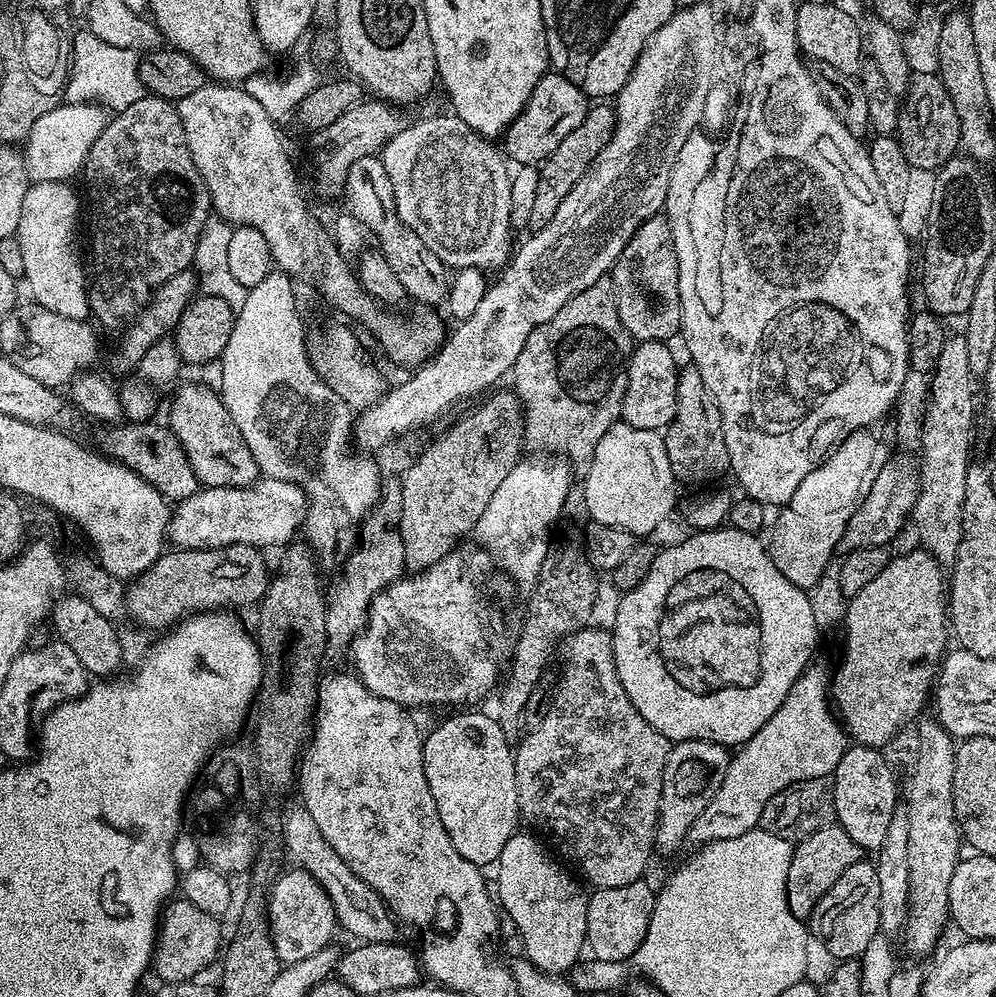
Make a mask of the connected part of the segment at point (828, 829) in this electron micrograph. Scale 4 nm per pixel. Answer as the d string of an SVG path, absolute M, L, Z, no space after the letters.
M831 824L808 835L795 843L792 849L789 873L786 874L786 894L788 905L798 919L807 921L818 902L838 882L838 878L848 867L859 863L864 856L864 850L854 842L843 827Z

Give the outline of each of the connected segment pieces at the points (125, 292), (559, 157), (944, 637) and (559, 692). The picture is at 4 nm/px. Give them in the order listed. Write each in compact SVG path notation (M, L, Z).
M145 94L138 102L134 102L132 106L126 106L121 112L115 113L105 123L102 134L90 146L82 169L83 178L84 188L88 191L88 248L86 244L86 252L87 255L88 252L92 255L92 264L90 260L90 279L88 281L88 311L91 319L93 321L96 319L102 327L121 327L120 329L123 329L125 325L135 321L139 317L147 304L152 301L152 297L155 296L156 291L167 280L174 278L174 274L185 271L191 265L188 263L191 260L193 263L197 259L197 251L200 247L200 236L203 233L203 226L210 217L210 197L208 189L204 187L200 179L200 171L196 168L194 158L190 154L190 146L186 142L186 130L182 126L182 118L178 114L176 104L161 96Z
M600 102L597 106L589 107L586 118L566 138L562 138L562 143L558 145L558 150L550 154L547 160L539 165L540 177L538 178L537 192L534 194L533 209L530 211L527 227L535 230L545 228L554 218L558 206L562 206L562 198L570 194L570 190L580 179L587 174L588 169L600 157L600 151L607 146L612 139L612 132L616 128L616 114L607 103Z
M917 550L917 552L904 552L901 556L893 555L888 561L888 565L870 581L867 586L862 586L856 596L847 601L848 613L844 616L844 657L840 660L836 672L830 676L830 696L834 701L835 711L842 721L847 735L855 743L864 744L867 748L883 749L884 744L888 744L920 711L924 708L924 703L929 703L930 693L934 688L934 677L938 672L938 665L945 655L946 647L944 643L950 640L950 613L946 607L946 572L940 567L940 563L932 557L929 552Z
M589 626L581 628L579 632L571 633L571 635L563 641L564 673L560 676L560 685L556 688L556 696L554 692L548 706L548 712L542 718L542 722L536 728L531 729L514 748L518 806L520 807L521 817L523 817L525 821L529 820L529 822L533 824L531 827L535 829L557 853L560 851L561 854L559 853L559 855L563 857L586 882L588 880L592 883L595 889L626 886L629 885L630 882L641 879L641 877L645 875L644 871L648 868L648 859L654 856L656 846L656 823L658 822L660 799L662 798L662 778L664 777L666 758L672 749L670 741L662 734L658 734L658 730L654 730L654 726L650 726L650 722L646 722L642 718L642 714L638 714L638 710L634 710L630 698L626 698L626 692L622 690L622 684L618 682L618 672L614 666L612 637L605 629L603 632L602 629L596 627L597 626Z

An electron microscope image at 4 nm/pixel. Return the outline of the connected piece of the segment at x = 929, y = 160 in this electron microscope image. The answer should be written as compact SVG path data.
M939 75L920 76L914 80L907 85L909 88L904 104L902 100L899 105L894 135L900 142L902 154L906 154L906 162L913 169L939 170L946 161L957 155L960 148L958 114L954 114L954 102L950 102L950 94L944 89Z

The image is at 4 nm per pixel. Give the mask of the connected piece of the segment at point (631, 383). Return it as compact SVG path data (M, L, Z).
M641 340L631 349L626 361L624 377L624 397L620 403L620 415L623 423L634 426L638 430L651 432L667 428L668 423L676 419L676 373L678 363L672 357L669 345L662 340Z

